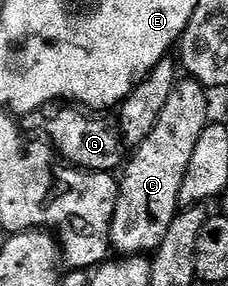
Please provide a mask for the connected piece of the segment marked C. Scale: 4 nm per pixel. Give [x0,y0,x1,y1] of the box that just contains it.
[109,79,211,255]

